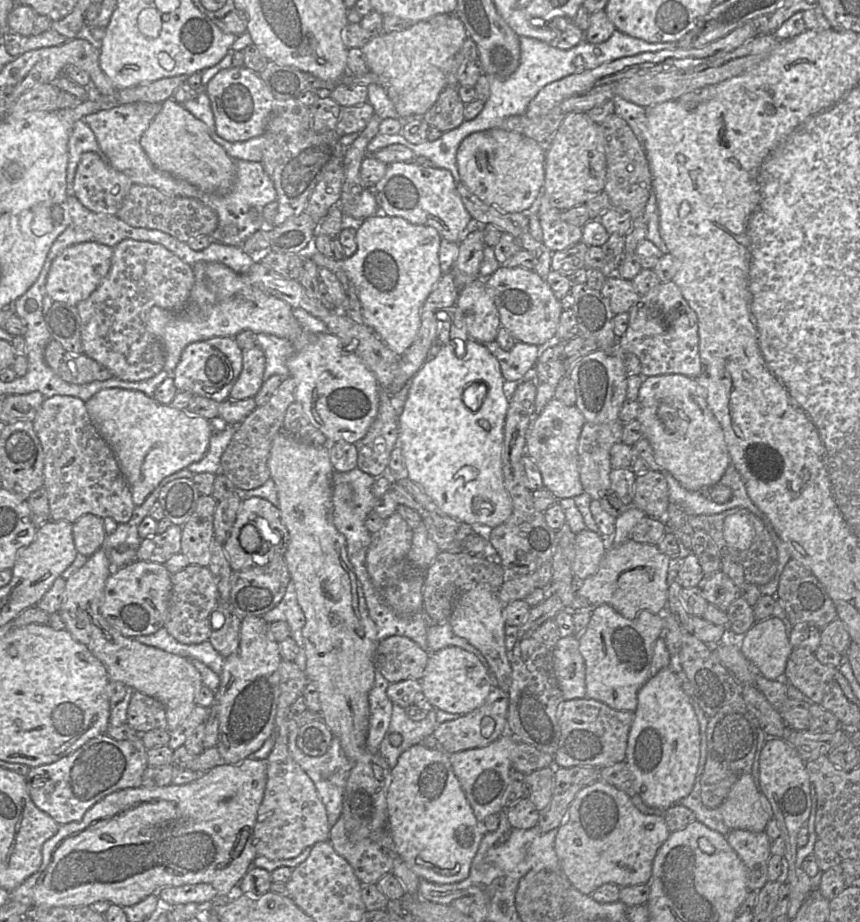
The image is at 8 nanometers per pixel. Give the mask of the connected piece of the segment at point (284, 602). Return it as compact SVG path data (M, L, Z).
M292 580L288 583L286 592L282 600L270 611L262 615L267 622L285 621L290 628L290 637L292 637L297 646L298 653L295 658L295 664L302 670L306 670L305 644L302 635L302 629L305 625L305 615L298 603L295 584Z

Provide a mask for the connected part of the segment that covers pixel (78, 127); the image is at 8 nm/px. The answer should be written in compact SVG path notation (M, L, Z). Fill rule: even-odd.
M78 120L73 124L68 141L67 196L74 196L73 181L81 155L84 152L95 152L104 162L108 163L107 157L100 149L93 131L83 120Z

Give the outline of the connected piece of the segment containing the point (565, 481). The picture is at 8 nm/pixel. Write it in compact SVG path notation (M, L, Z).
M555 397L531 420L526 433L526 453L537 464L544 488L559 501L584 492L580 480L578 442L586 420L577 406L566 406Z

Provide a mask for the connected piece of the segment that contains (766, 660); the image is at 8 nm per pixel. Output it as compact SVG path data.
M770 617L756 621L738 639L743 655L769 680L784 674L792 646L781 619Z

